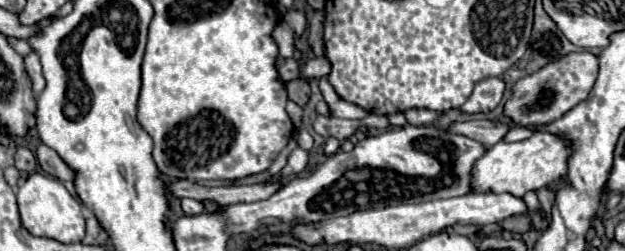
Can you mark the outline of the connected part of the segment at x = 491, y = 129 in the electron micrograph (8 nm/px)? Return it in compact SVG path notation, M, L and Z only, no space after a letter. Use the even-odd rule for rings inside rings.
M455 121L447 127L447 131L455 135L465 135L469 139L483 143L485 147L491 147L499 143L501 137L507 133L507 125L493 121Z

